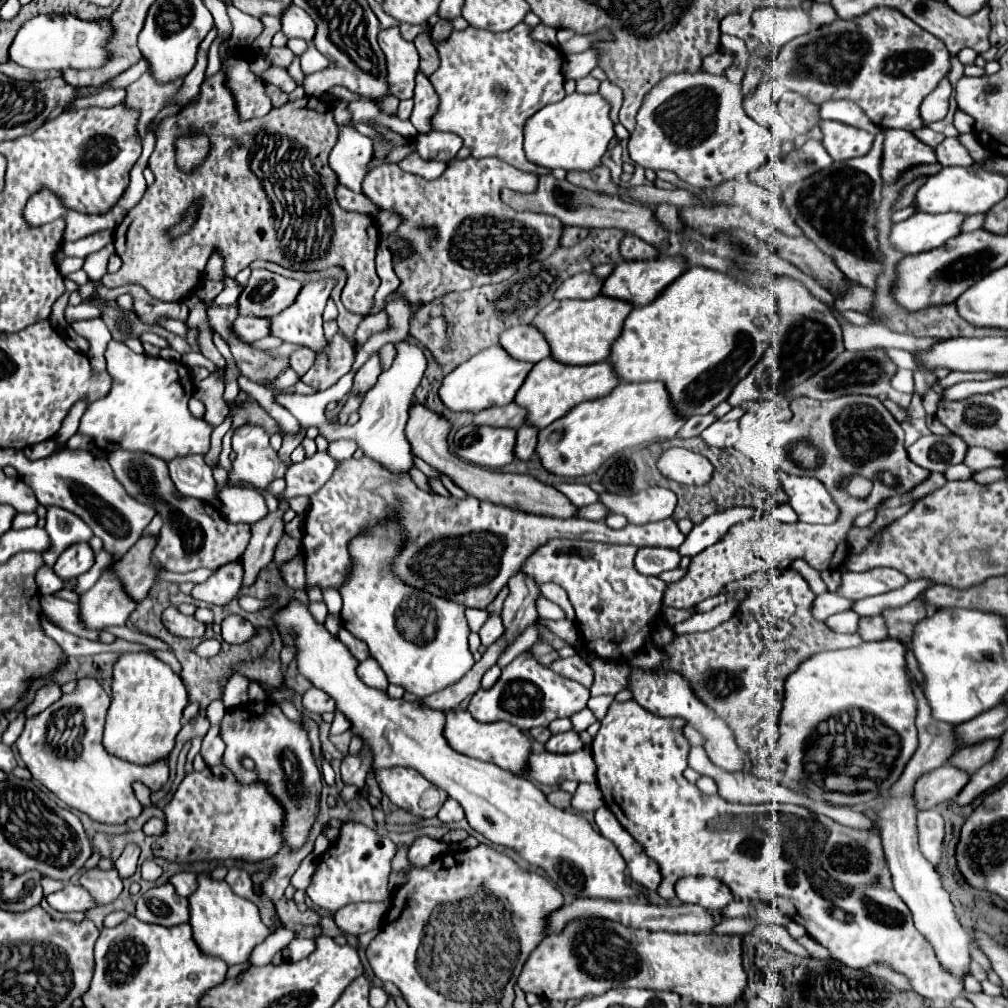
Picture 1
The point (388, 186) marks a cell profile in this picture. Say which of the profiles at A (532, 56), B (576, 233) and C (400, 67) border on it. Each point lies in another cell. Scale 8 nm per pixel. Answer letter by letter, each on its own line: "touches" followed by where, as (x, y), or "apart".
A: touches (497, 158)
B: touches (561, 236)
C: apart

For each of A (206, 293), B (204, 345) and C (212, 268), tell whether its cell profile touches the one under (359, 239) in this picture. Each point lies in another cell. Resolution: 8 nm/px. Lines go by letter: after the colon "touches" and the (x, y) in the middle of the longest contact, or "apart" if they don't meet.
A: touches (199, 283)
B: touches (186, 294)
C: touches (210, 259)

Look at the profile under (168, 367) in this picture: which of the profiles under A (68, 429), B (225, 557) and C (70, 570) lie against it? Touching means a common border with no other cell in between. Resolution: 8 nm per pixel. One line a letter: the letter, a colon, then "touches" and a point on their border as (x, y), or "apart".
A: touches (81, 417)
B: touches (139, 450)
C: apart

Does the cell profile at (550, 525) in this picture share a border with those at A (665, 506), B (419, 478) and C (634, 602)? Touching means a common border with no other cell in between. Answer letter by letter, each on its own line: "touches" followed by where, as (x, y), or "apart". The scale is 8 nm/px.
A: touches (650, 521)
B: touches (417, 486)
C: touches (577, 538)

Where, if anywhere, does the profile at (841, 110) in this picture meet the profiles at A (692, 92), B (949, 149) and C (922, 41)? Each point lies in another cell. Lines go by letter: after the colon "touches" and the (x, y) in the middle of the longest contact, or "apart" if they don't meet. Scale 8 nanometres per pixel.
A: apart
B: apart
C: touches (857, 106)

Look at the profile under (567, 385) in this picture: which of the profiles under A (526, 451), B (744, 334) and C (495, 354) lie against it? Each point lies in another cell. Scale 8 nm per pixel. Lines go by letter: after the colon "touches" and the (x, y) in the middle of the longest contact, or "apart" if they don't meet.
A: touches (532, 426)
B: touches (614, 370)
C: touches (523, 383)

